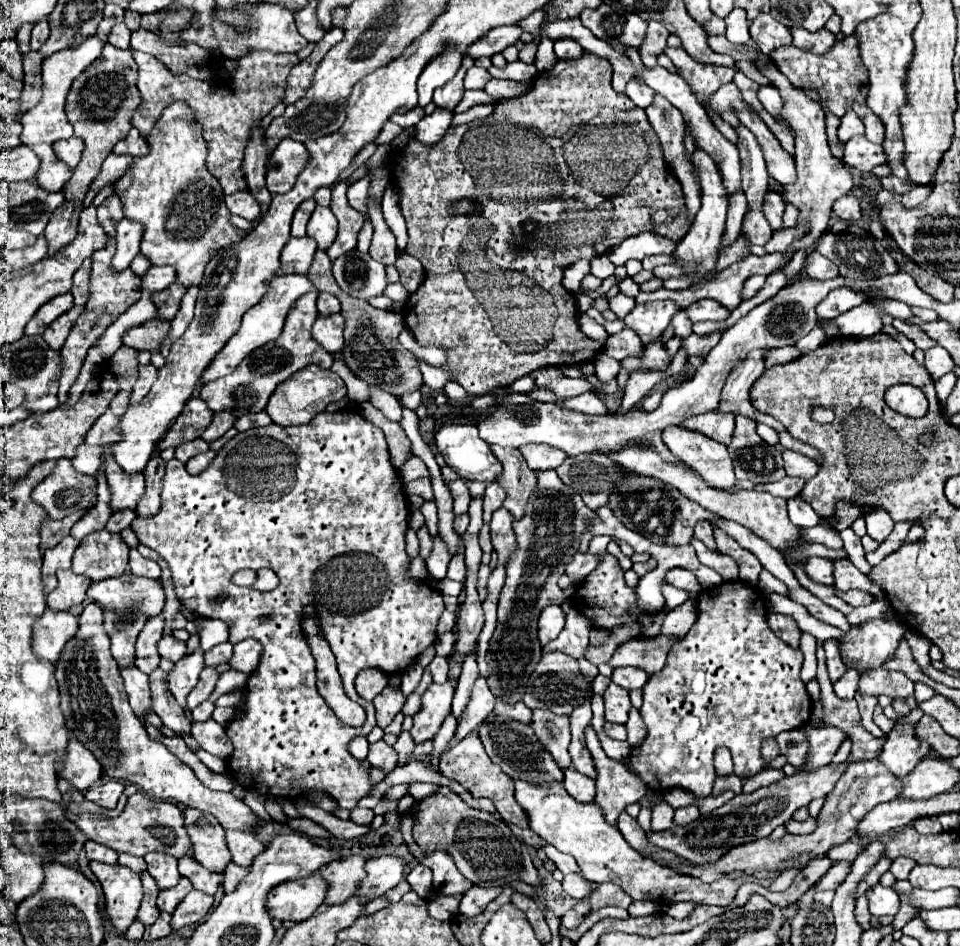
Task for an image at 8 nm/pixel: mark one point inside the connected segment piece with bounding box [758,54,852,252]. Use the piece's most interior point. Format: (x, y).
(822, 179)

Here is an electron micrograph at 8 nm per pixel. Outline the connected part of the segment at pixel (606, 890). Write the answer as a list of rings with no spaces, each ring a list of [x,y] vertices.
[[[600,884],[600,888],[596,892],[590,894],[590,904],[592,904],[592,910],[598,910],[598,908],[604,908],[604,906],[620,906],[620,908],[628,908],[630,906],[630,896],[620,890],[618,886],[614,884]]]

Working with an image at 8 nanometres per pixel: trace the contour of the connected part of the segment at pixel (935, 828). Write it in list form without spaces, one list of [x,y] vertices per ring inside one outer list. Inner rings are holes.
[[[920,818],[914,820],[912,824],[920,834],[934,834],[934,832],[942,832],[942,826],[938,822],[938,818]]]

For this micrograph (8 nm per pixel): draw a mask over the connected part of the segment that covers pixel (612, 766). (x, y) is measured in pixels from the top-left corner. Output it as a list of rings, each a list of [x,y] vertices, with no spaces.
[[[590,726],[584,730],[584,734],[586,734],[586,746],[598,770],[596,804],[602,806],[606,820],[610,824],[616,824],[626,804],[638,802],[648,792],[648,786],[634,772],[630,772],[626,764],[606,758],[598,736]]]

